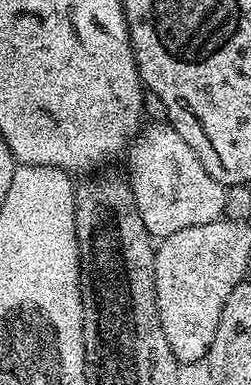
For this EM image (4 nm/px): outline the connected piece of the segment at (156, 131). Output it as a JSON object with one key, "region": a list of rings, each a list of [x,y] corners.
{"region":[[[145,123],[127,149],[127,160],[126,179],[132,186],[138,214],[142,214],[142,222],[154,238],[163,238],[178,230],[186,230],[186,226],[202,226],[224,216],[225,185],[219,184],[217,180],[210,178],[210,174],[206,174],[206,166],[198,162],[198,154],[190,150],[186,138],[182,138],[182,134],[178,134],[178,130],[174,130],[171,124]]]}

